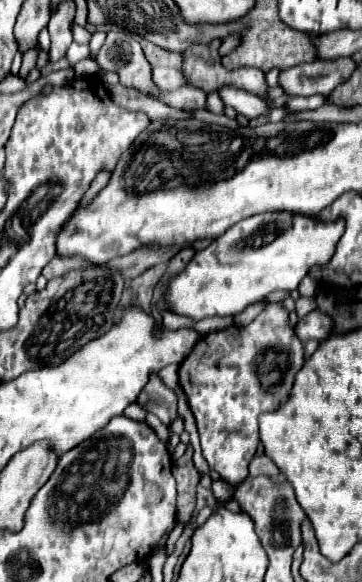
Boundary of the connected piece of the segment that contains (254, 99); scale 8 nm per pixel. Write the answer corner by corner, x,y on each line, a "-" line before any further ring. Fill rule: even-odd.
222,86
218,88
218,94
226,106
232,106
240,116
246,118
256,118
260,114
268,112
268,106
262,98
256,94
250,94
248,90
236,88
236,86

